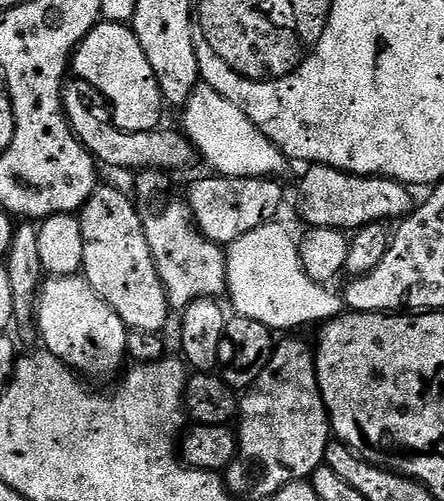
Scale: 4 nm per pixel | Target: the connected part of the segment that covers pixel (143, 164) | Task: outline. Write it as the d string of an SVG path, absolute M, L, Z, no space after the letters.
M68 83L64 86L64 114L68 117L74 135L101 166L109 165L112 169L132 169L131 171L173 171L172 169L184 169L192 160L197 160L198 154L183 132L176 130L175 133L172 129L157 127L148 133L127 133L113 125L111 120L100 121L99 115L92 110L93 94L85 91L79 84L76 85Z

